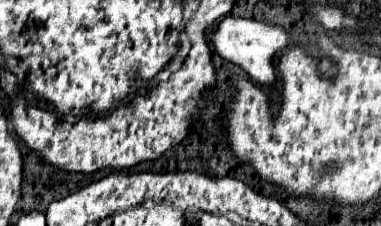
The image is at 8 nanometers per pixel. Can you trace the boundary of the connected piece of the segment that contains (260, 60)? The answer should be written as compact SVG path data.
M227 16L219 28L213 32L213 46L215 52L241 66L253 82L257 82L262 87L274 88L277 84L277 72L273 66L273 58L279 54L289 44L289 34L283 26L279 24L269 24L269 22L259 22L259 20L245 20L245 18L233 18Z

